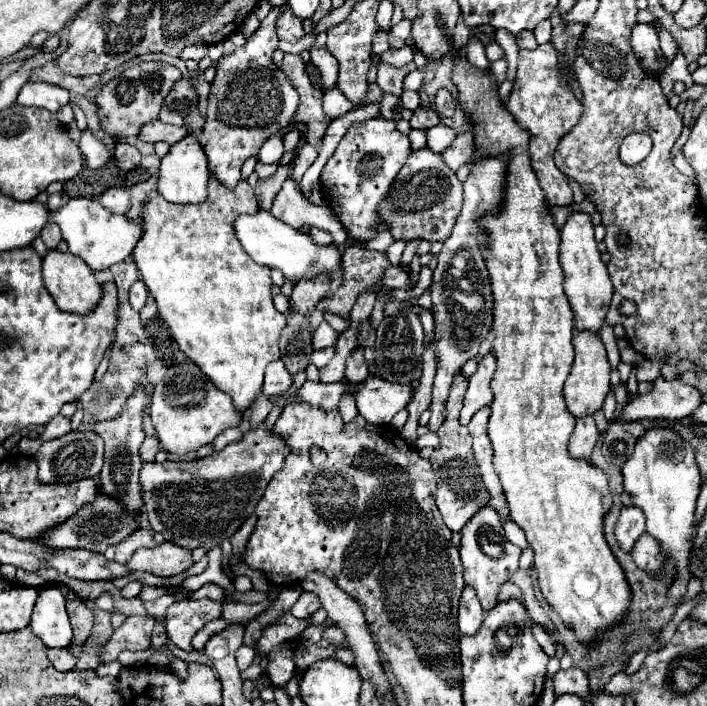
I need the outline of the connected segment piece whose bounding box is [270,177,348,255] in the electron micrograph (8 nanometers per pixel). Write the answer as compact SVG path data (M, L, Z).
M290 177L286 179L280 195L274 199L270 213L294 229L310 225L310 227L318 227L332 233L332 237L336 239L336 247L340 249L340 255L344 255L346 245L348 245L348 233L344 231L340 219L334 215L332 209L312 205L296 189L296 183Z

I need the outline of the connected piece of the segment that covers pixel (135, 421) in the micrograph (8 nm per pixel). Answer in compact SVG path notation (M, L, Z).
M142 383L136 385L134 395L126 401L126 405L122 407L122 413L116 419L110 421L102 421L102 423L94 423L94 431L100 433L100 437L104 439L106 445L106 457L104 459L104 467L100 473L100 491L104 491L106 495L118 497L128 511L134 511L142 505L142 497L140 497L140 481L138 481L138 473L142 469L142 461L140 461L140 443L144 441L144 431L142 431L142 419L146 415L146 401L148 393L144 389Z

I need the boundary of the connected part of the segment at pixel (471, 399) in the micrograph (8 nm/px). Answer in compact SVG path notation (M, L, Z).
M486 355L480 359L478 363L478 371L468 379L468 389L464 395L464 405L460 411L460 423L468 425L472 415L480 409L480 407L488 407L494 399L492 387L490 387L490 379L494 375L496 369L496 359L494 355Z

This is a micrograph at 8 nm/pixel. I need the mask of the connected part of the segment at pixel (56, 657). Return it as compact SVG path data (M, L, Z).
M48 649L48 659L54 665L56 671L70 671L76 665L76 657L70 651L60 649Z

